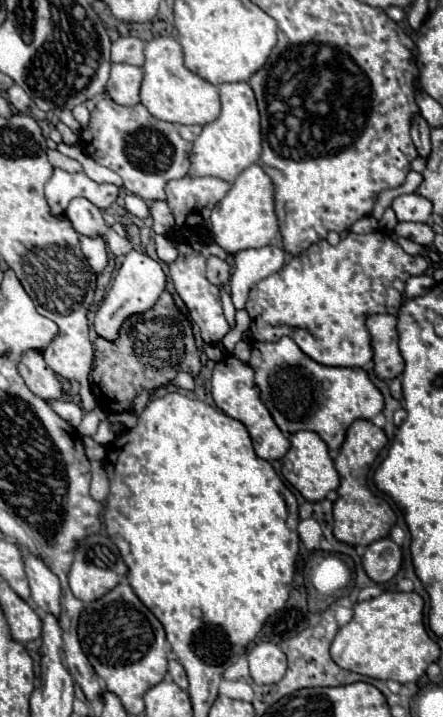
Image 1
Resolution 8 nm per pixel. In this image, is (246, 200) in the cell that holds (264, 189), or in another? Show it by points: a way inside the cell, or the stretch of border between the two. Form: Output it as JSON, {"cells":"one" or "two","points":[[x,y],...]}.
{"cells":"one","points":[[243,196]]}

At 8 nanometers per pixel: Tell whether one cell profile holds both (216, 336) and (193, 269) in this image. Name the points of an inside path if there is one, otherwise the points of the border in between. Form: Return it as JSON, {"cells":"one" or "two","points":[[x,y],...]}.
{"cells":"one","points":[[218,334],[195,300]]}

